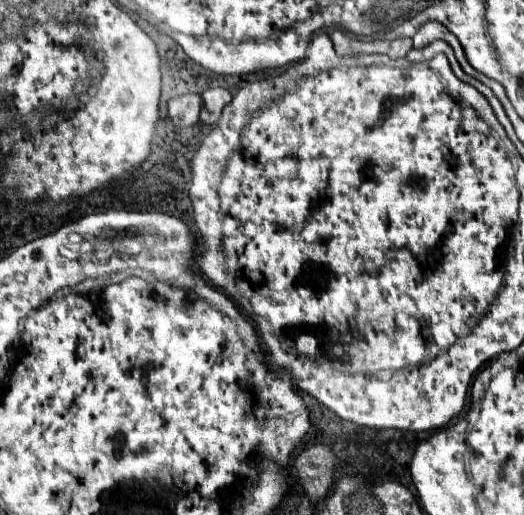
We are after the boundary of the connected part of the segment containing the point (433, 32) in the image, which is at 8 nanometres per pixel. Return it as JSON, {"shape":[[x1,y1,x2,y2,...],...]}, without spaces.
{"shape":[[428,22,428,24,424,24,424,26,416,32,416,36,414,36,414,48,424,48,424,46,428,46,428,44,434,42,434,40,444,40,444,42,448,42,448,44,452,46,452,50,454,50,460,66,468,66,468,60,464,60,464,50,460,48,460,42,456,40,456,36,452,36,452,34,450,34,442,24,438,24,438,22]]}

